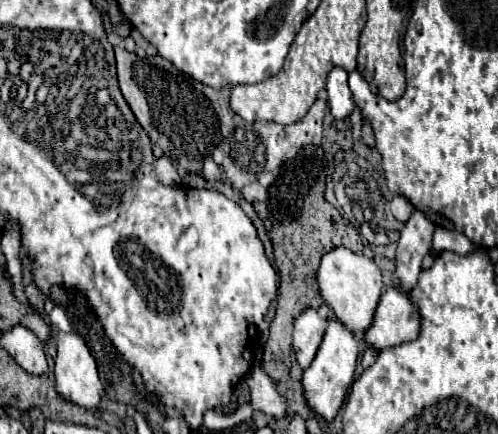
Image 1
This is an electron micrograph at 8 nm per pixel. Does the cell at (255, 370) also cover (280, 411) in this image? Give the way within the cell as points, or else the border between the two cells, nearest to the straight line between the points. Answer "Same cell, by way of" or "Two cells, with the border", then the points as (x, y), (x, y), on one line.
Same cell, by way of (269, 391)

